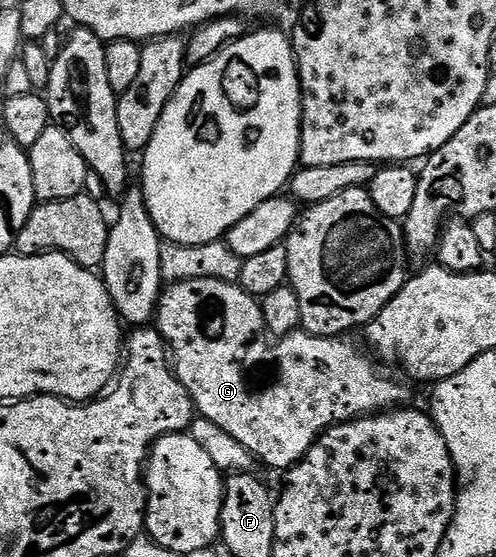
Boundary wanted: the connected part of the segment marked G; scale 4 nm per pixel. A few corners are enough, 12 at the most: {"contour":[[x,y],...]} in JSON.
{"contour":[[231,281],[155,328],[194,410],[260,464],[401,397],[349,339],[274,337]]}

